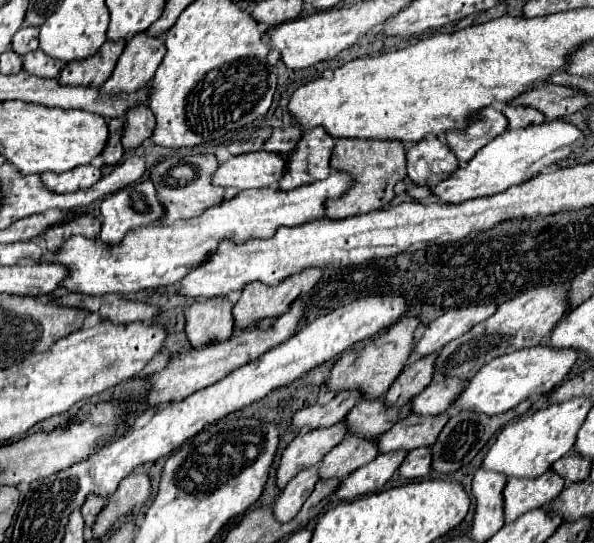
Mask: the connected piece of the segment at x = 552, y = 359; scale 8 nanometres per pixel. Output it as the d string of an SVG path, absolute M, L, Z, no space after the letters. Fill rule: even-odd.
M548 344L522 348L518 352L498 356L492 362L488 362L480 372L466 384L466 390L458 396L456 404L452 406L452 414L460 410L480 412L480 414L502 414L514 406L518 406L526 398L538 398L550 390L554 390L564 376L572 370L572 366L578 360L578 350L560 350L552 348Z

